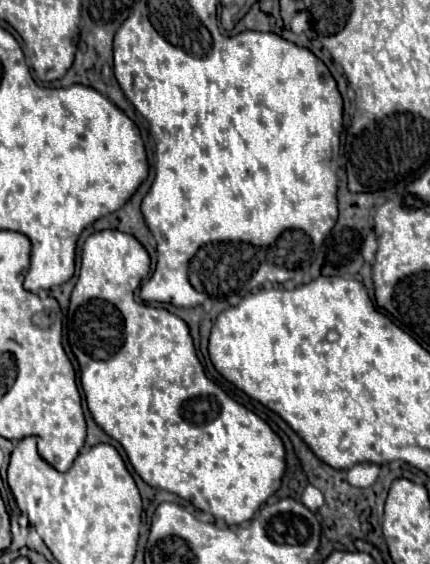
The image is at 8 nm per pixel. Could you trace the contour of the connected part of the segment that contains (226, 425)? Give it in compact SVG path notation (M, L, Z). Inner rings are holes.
M103 230L103 232L95 232L91 234L85 244L83 244L83 252L81 252L81 270L79 270L79 278L77 284L73 288L71 294L71 304L69 304L69 312L67 312L67 338L69 338L69 346L79 362L81 368L81 386L85 392L85 400L87 400L87 408L93 416L93 420L103 428L105 434L109 434L111 438L115 438L123 450L127 452L127 458L131 462L131 466L135 468L135 472L143 478L143 482L147 482L153 488L159 490L167 490L177 494L179 498L191 502L195 508L213 514L215 518L225 520L229 526L233 524L241 524L253 518L253 514L259 510L259 506L279 490L281 486L281 476L285 472L285 448L283 442L279 440L279 436L259 418L255 416L251 410L247 410L245 406L237 404L233 398L229 398L219 386L215 386L211 380L207 380L203 366L199 364L197 356L195 356L195 348L193 348L193 340L189 336L189 328L187 324L163 310L163 308L147 308L145 304L135 302L135 286L139 286L139 278L143 278L145 274L149 274L149 254L147 250L137 242L135 236L131 234L123 234L119 230Z

